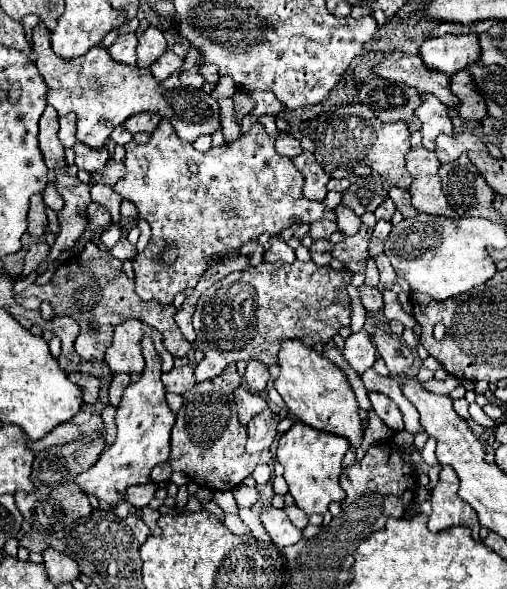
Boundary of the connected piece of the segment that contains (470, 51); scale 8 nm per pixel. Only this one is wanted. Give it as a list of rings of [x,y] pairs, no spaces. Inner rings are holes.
[[[445,34],[437,38],[429,38],[421,46],[423,62],[439,72],[453,76],[457,70],[463,70],[475,62],[479,62],[481,46],[479,34]]]

